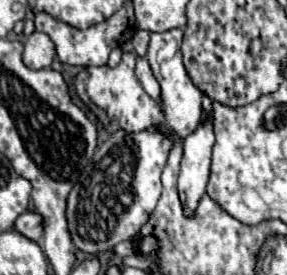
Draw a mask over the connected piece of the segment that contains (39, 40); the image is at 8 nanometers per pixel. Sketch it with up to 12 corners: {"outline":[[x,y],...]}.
{"outline":[[33,32],[25,40],[25,66],[49,68],[55,44]]}

